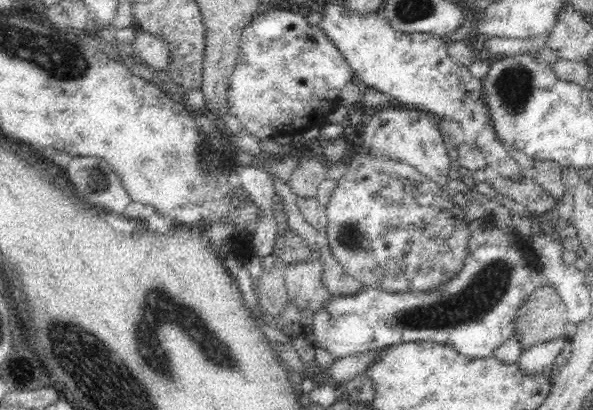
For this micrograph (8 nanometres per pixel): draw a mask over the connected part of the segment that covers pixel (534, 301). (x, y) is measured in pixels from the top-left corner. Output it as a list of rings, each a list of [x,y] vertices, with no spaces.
[[[544,283],[522,304],[516,321],[515,337],[526,350],[564,337],[567,322],[564,300],[554,285]]]

